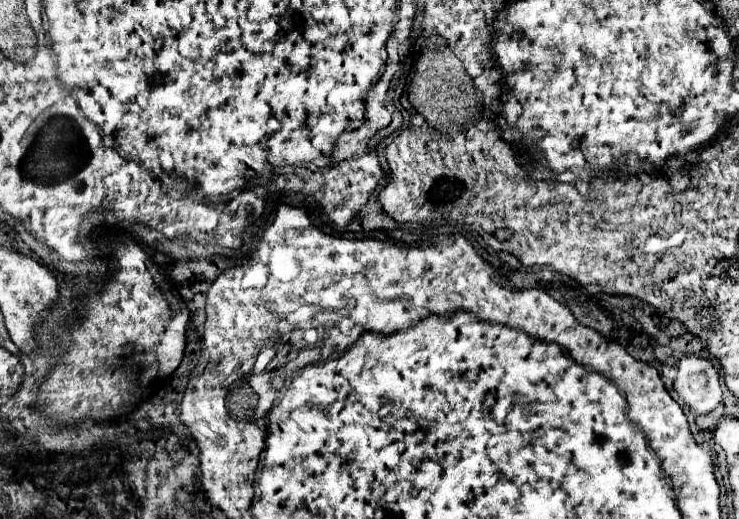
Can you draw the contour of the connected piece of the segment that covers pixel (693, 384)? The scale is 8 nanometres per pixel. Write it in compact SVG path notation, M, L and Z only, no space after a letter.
M684 354L678 362L674 392L686 402L692 416L712 412L722 396L716 368L708 358Z

